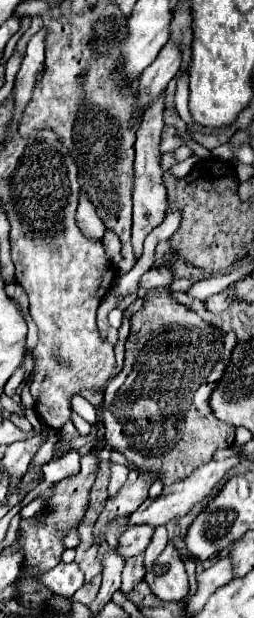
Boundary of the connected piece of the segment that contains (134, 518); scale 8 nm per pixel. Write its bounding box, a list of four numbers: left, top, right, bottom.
[126,457,238,527]

